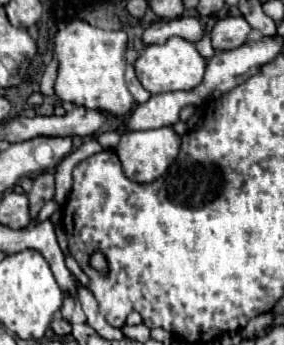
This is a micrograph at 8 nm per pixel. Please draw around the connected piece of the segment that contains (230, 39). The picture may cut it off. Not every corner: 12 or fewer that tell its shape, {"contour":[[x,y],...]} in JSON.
{"contour":[[243,16],[217,20],[215,50],[235,50],[247,42],[251,26]]}

